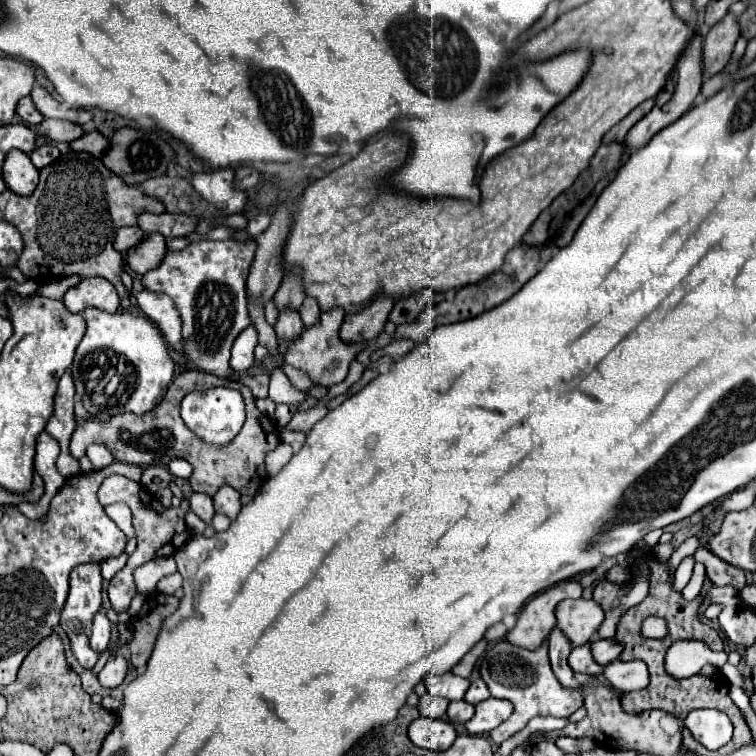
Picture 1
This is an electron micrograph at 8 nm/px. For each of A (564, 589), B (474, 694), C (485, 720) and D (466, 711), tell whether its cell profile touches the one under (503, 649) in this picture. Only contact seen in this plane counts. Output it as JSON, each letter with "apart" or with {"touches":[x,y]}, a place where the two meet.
{"A":{"touches":[522,647]},"B":{"touches":[486,685]},"C":{"touches":[508,717]},"D":"apart"}

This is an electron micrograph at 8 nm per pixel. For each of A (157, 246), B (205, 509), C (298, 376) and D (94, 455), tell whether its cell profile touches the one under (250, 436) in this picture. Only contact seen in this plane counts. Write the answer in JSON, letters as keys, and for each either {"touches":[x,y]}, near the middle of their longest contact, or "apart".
{"A":"apart","B":{"touches":[204,493]},"C":"apart","D":{"touches":[100,444]}}

